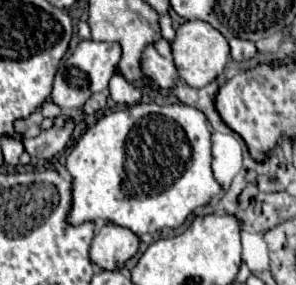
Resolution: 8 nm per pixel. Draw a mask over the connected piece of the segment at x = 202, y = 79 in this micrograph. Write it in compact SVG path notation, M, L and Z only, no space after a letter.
M192 20L192 22L184 22L178 26L176 38L172 42L172 54L174 54L174 64L176 64L180 80L184 80L188 86L202 88L224 70L228 62L230 46L226 38L216 28L212 28L208 22Z

